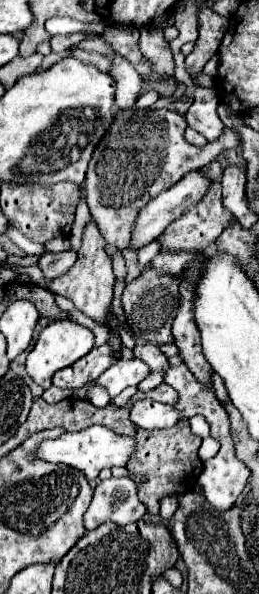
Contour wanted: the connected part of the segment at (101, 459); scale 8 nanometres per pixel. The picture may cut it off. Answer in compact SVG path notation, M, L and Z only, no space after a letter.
M91 425L83 431L77 433L63 433L57 439L43 441L41 447L37 449L37 457L45 461L55 461L55 463L65 463L69 467L79 469L87 479L95 479L101 469L105 467L125 467L127 461L133 457L137 445L133 437L127 435L117 435L109 427L103 425Z

